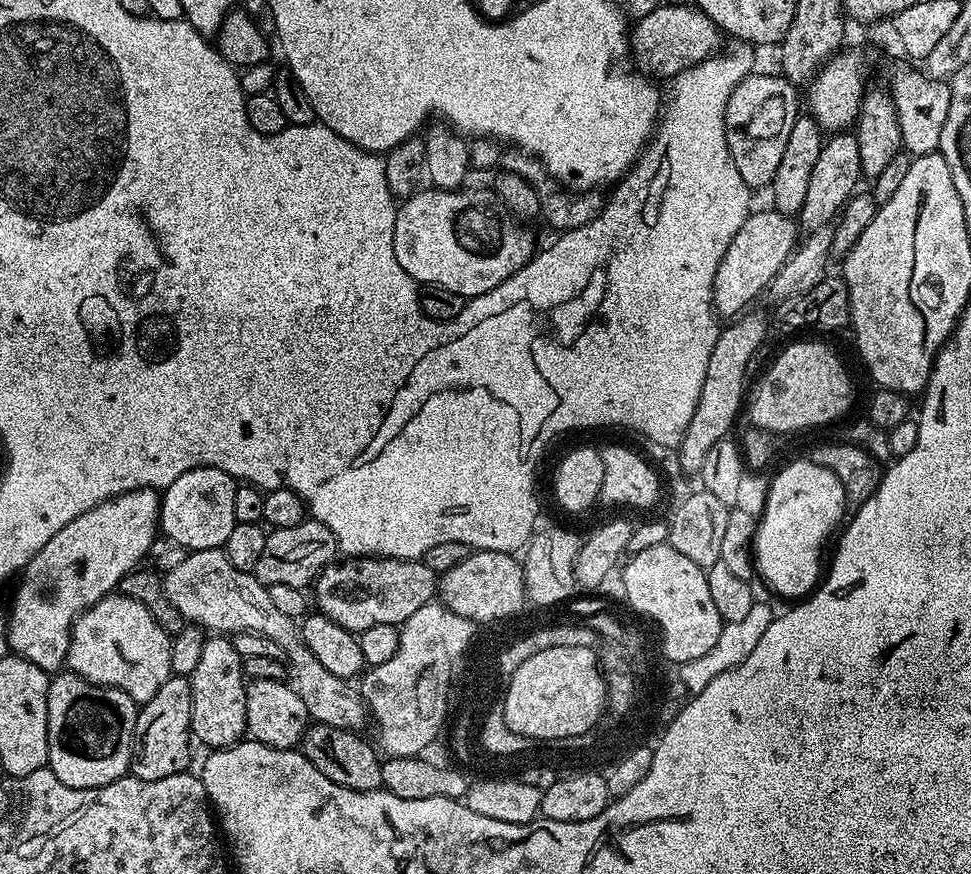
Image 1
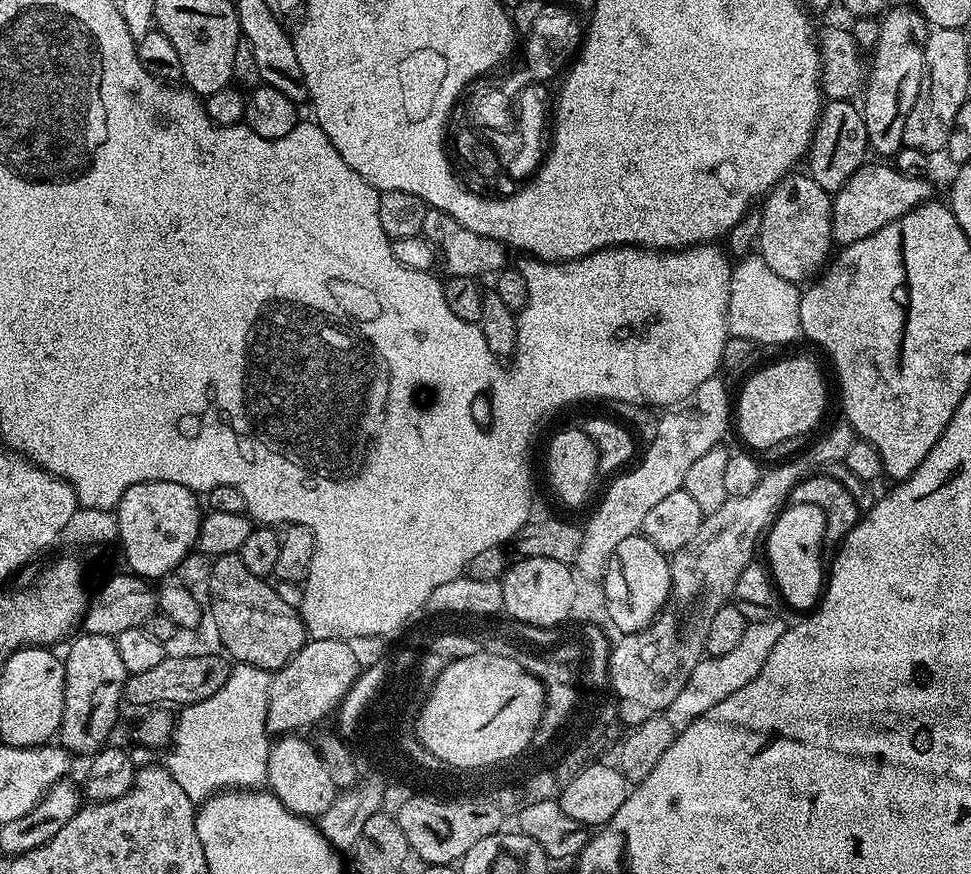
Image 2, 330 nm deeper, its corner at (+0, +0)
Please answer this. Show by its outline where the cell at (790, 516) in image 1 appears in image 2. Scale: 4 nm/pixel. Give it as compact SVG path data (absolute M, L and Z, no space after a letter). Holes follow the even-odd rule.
M789 503L768 529L766 567L785 605L812 610L820 603L826 587L826 560L824 564L820 557L820 551L826 548L825 530L826 518L818 506L794 503Z

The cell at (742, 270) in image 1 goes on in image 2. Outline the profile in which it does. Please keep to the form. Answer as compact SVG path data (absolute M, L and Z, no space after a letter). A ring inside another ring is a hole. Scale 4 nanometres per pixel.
M865 162L848 179L846 186L832 196L832 239L837 245L853 244L862 238L870 238L882 226L890 226L902 214L914 210L919 204L933 199L934 192L925 177L906 178L888 162Z

